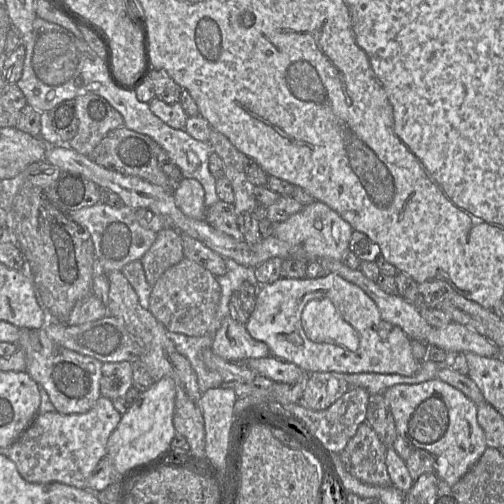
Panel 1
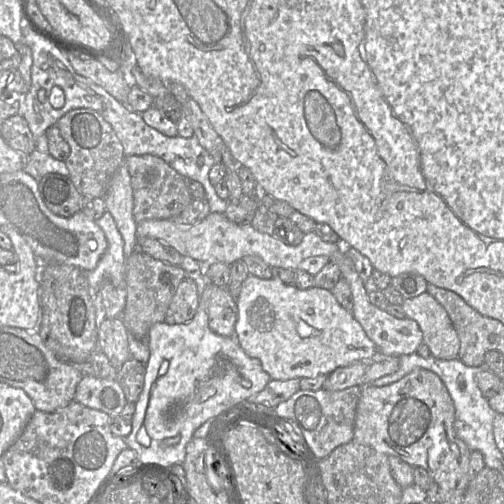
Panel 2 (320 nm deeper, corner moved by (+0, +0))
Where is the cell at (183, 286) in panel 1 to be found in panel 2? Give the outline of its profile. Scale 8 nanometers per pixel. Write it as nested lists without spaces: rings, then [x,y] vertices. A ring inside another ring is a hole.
[[[185,277],[180,284],[168,307],[165,323],[184,324],[193,319],[199,306],[199,296],[194,280]]]

